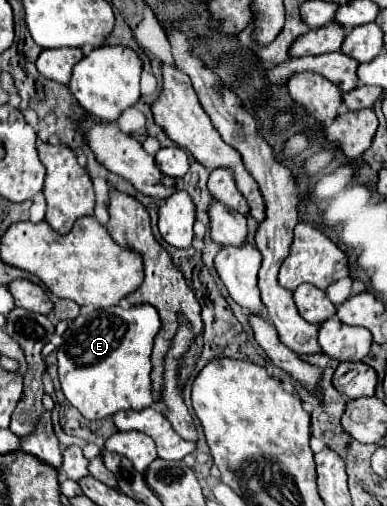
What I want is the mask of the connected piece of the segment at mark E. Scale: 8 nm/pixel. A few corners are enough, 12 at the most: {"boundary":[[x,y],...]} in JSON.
{"boundary":[[154,305],[78,315],[58,347],[86,417],[154,403]]}

